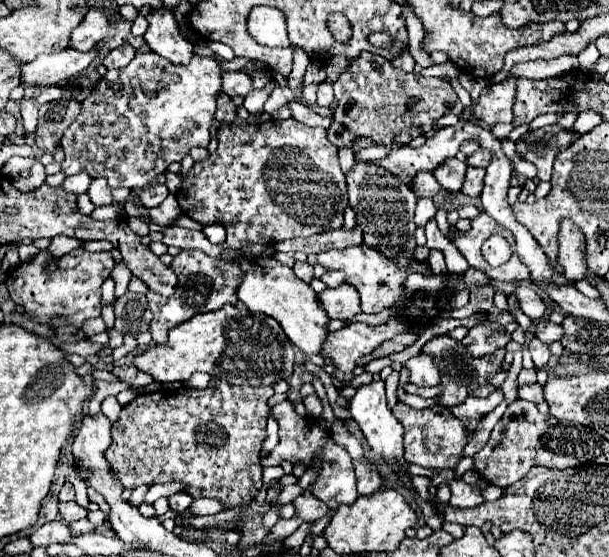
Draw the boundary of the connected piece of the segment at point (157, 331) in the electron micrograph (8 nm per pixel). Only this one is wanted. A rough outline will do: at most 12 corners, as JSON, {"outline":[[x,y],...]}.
{"outline":[[182,249],[176,293],[146,293],[154,343],[198,313],[236,305],[240,269]]}

